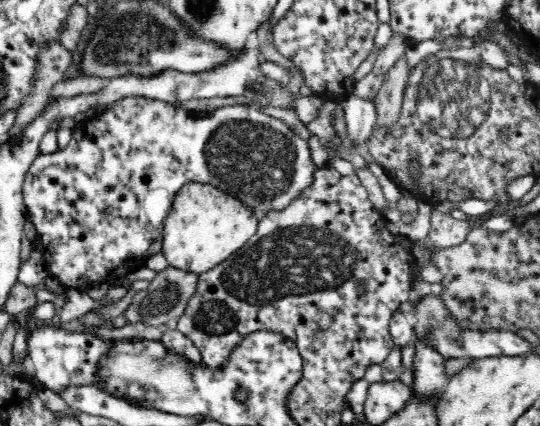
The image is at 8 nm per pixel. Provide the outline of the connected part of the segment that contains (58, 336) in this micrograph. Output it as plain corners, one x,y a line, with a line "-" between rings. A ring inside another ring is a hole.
58,321
51,324
38,322
36,326
30,327
27,335
26,349
34,365
38,385
50,388
56,394
63,386
69,384
95,386
93,374
96,364
100,362
100,356
106,356
106,352
112,346
98,336
62,328
62,324

